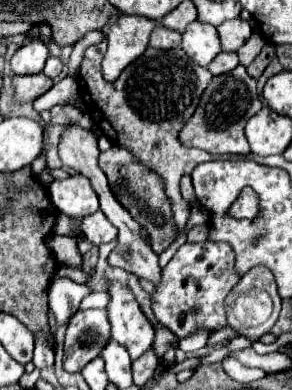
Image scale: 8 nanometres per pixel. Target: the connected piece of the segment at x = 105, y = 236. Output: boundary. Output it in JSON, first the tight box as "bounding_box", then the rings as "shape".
{"bounding_box":[82,211,118,245],"shape":[[[96,211],[88,217],[84,217],[82,235],[92,245],[104,245],[104,243],[110,243],[118,237],[118,229],[106,219],[106,215],[102,211]]]}

